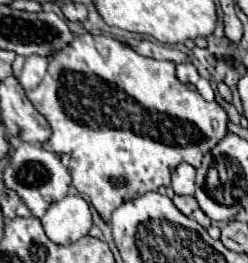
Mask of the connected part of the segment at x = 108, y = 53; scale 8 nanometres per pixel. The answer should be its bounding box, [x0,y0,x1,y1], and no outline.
[27,34,227,222]

